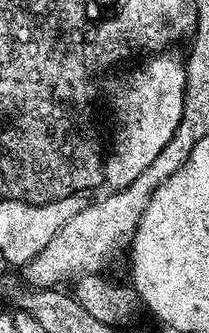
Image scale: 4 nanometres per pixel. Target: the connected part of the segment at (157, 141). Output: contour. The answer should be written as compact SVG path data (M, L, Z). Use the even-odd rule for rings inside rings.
M156 53L145 58L145 63L129 79L116 79L108 87L112 94L112 115L116 118L112 152L109 150L104 160L104 183L109 188L130 185L166 149L170 137L174 137L174 129L178 129L178 121L182 121L184 59L172 54Z

